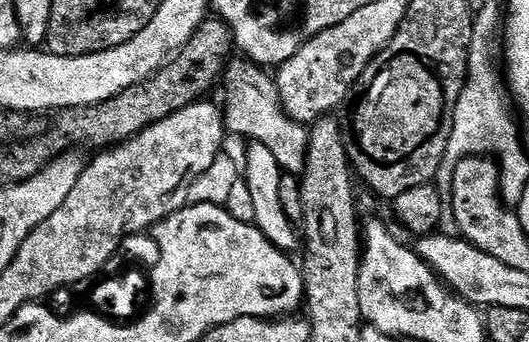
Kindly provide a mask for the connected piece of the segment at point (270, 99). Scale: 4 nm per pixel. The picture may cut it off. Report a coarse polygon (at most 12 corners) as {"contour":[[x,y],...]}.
{"contour":[[244,57],[223,72],[226,128],[262,143],[300,176],[306,124],[277,98],[274,76]]}

